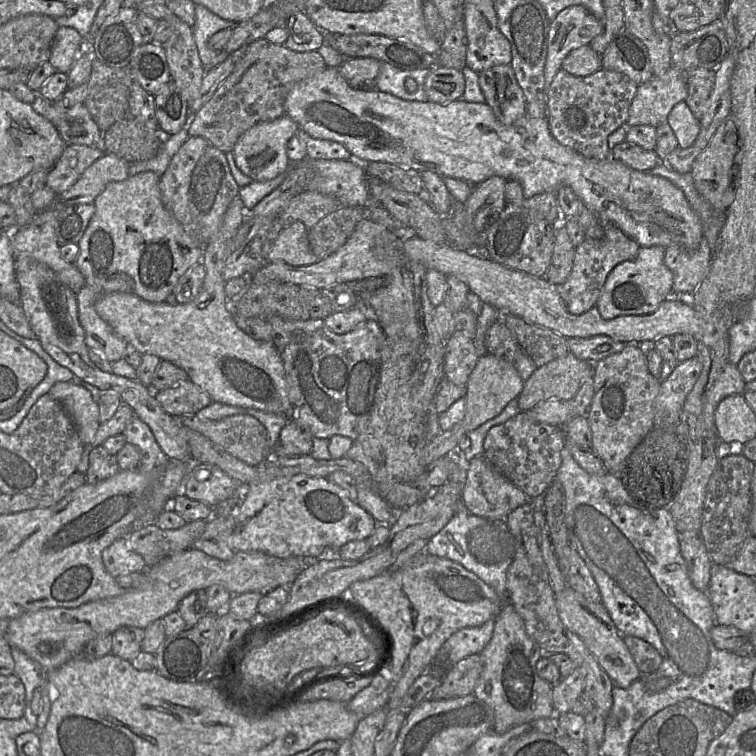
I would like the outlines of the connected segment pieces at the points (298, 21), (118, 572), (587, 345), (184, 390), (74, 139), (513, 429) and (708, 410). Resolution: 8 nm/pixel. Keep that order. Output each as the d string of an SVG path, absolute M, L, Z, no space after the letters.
M302 11L293 12L288 17L285 28L288 38L283 45L291 50L317 50L325 42L325 32Z
M125 538L113 541L101 556L106 571L114 578L143 571L146 567L143 557L129 547Z
M595 335L587 338L567 338L569 352L577 358L591 363L621 352L627 343L615 341L607 335Z
M189 379L156 391L154 395L163 410L173 417L195 415L213 402L206 392Z
M37 95L31 106L35 112L52 123L66 145L101 146L103 133L84 104L63 108L54 101Z
M520 411L506 422L493 426L484 439L485 458L516 487L521 489L529 499L542 497L550 484L556 480L561 466L561 451L565 447L564 426L553 426L534 420L527 411Z
M727 362L721 370L713 386L706 393L703 402L703 417L709 430L713 430L717 437L717 446L722 441L715 424L715 411L719 403L733 394L743 394L747 382L744 380L737 365Z

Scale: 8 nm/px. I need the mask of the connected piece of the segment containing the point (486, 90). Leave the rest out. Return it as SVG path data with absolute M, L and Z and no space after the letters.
M496 65L479 73L479 86L498 121L511 125L526 112L526 100L511 65Z

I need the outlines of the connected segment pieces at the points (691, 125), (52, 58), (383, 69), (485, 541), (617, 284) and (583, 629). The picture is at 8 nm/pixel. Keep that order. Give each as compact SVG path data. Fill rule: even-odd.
M684 101L675 105L666 122L674 132L678 146L683 149L691 147L700 133L700 120Z
M61 26L52 42L48 62L56 71L67 73L85 48L85 39L74 28Z
M381 62L380 71L376 77L377 89L392 94L402 100L408 101L428 101L424 90L424 82L430 69L402 70L389 63ZM411 78L417 86L415 91L408 91L405 81Z
M468 511L457 512L438 533L428 540L425 552L457 562L468 571L474 573L497 593L501 599L501 606L504 602L509 601L506 589L507 570L515 555L515 541L507 527L506 521L486 519L475 516Z
M662 246L640 247L634 260L624 261L613 268L595 305L603 318L650 314L672 296L674 275L664 262L665 251Z
M566 585L560 593L555 595L555 606L563 625L583 641L589 652L611 678L614 686L628 688L639 679L641 672L624 643L624 636L618 631L602 602L589 601Z

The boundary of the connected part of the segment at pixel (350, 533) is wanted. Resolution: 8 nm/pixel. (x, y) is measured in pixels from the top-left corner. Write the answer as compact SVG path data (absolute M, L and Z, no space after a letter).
M296 474L291 477L276 478L269 481L253 481L244 486L244 502L237 510L237 514L232 519L232 532L229 536L229 545L235 552L262 552L279 558L302 557L315 558L326 551L337 551L342 545L353 540L365 540L374 530L376 521L372 516L357 503L353 502L348 492L336 485L326 477L308 476L305 474Z

